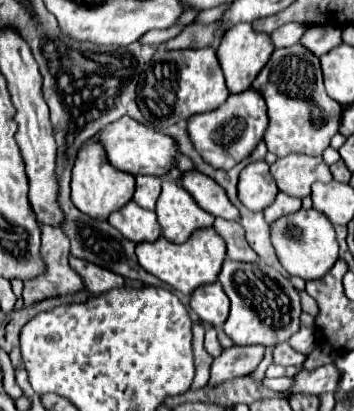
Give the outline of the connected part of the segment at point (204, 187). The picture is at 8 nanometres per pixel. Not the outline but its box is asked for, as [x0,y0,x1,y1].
[179,170,237,220]

